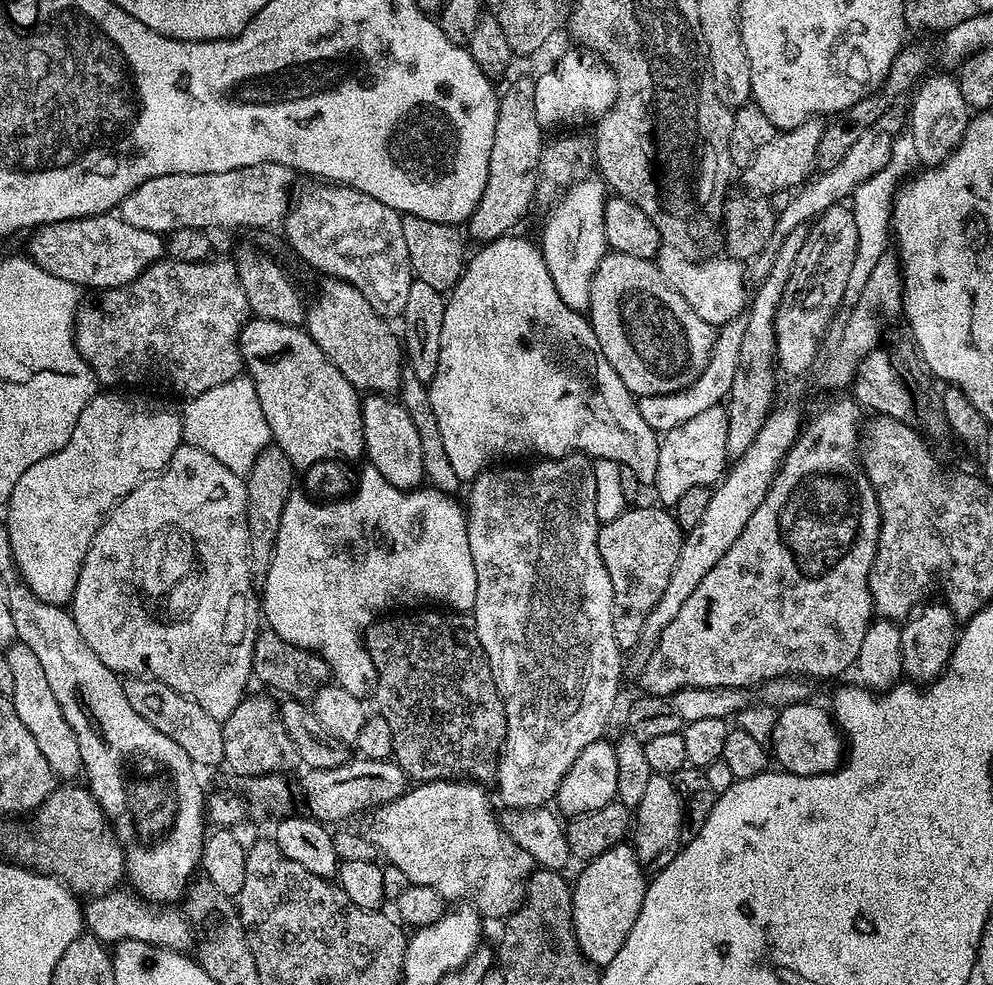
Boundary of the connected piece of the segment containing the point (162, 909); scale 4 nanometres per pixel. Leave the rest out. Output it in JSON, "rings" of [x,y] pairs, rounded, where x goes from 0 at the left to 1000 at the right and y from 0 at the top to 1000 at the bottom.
{"rings":[[[118,904],[109,906],[105,910],[92,911],[84,919],[85,941],[92,949],[97,950],[107,960],[116,960],[124,954],[134,954],[135,956],[147,956],[160,962],[170,962],[173,966],[189,969],[194,965],[193,943],[189,940],[189,932],[184,925],[177,920],[158,920],[150,916],[143,910],[138,910],[132,904]]]}

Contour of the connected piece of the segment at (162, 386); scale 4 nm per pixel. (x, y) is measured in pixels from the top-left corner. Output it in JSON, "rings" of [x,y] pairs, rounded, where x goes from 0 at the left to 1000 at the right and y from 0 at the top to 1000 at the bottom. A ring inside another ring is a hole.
{"rings":[[[162,262],[157,268],[153,268],[135,286],[124,288],[118,292],[106,292],[94,305],[86,304],[77,314],[77,331],[75,340],[79,359],[91,372],[91,376],[97,381],[98,387],[105,392],[129,392],[125,390],[138,390],[141,394],[158,394],[161,398],[174,398],[177,402],[192,404],[203,400],[207,396],[216,396],[216,392],[224,392],[224,388],[232,388],[238,382],[243,381],[244,366],[242,363],[242,336],[252,324],[248,298],[240,286],[238,269],[233,263],[218,264],[218,262],[204,263],[200,267],[192,268],[189,265],[176,264],[174,262]]]}

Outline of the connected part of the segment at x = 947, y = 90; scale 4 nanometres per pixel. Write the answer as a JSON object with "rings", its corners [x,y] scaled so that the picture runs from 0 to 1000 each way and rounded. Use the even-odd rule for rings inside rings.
{"rings":[[[959,75],[939,77],[926,90],[921,90],[918,102],[916,136],[920,140],[920,152],[924,152],[926,166],[946,169],[957,160],[959,153],[969,144],[975,131],[977,111],[973,99],[969,99],[966,80]]]}

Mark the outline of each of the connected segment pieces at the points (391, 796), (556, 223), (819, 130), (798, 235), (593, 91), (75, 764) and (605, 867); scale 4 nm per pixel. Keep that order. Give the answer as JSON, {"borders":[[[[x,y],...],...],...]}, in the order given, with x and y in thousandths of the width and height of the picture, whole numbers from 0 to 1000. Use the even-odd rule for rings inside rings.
{"borders":[[[[352,770],[344,778],[336,778],[332,782],[315,780],[305,786],[307,788],[302,792],[302,804],[310,815],[309,823],[323,835],[346,832],[359,822],[399,812],[413,796],[411,785],[394,771]]],[[[581,182],[555,208],[556,216],[548,227],[548,241],[542,244],[542,251],[548,258],[550,274],[558,282],[562,303],[580,317],[588,317],[594,307],[594,290],[602,270],[613,255],[608,232],[608,205],[610,188],[607,182]]],[[[819,120],[810,122],[802,130],[782,133],[779,144],[767,148],[767,152],[763,152],[763,156],[759,156],[757,163],[744,176],[743,183],[749,186],[748,194],[775,201],[783,193],[798,195],[805,192],[822,171],[824,144],[828,144],[831,129],[829,121]]],[[[814,227],[800,229],[800,234],[796,234],[796,238],[792,238],[792,242],[784,245],[782,252],[785,253],[780,253],[773,279],[764,285],[765,293],[756,299],[755,312],[752,314],[751,324],[749,325],[747,355],[743,359],[743,377],[739,380],[739,392],[735,392],[731,403],[731,421],[733,424],[731,457],[733,458],[734,468],[738,469],[743,465],[747,465],[747,461],[751,461],[751,457],[755,454],[755,449],[759,449],[759,445],[763,442],[763,437],[767,437],[771,424],[777,419],[778,413],[782,409],[781,382],[783,383],[783,371],[781,369],[781,316],[788,307],[788,298],[792,294],[792,286],[796,286],[796,278],[802,272],[804,258],[808,254],[808,250],[812,250],[814,232]]],[[[576,53],[567,59],[564,69],[560,70],[558,75],[552,71],[539,80],[539,114],[545,123],[596,122],[595,124],[600,124],[616,111],[621,99],[621,83],[617,73],[601,60],[588,57]]],[[[19,652],[11,654],[3,663],[6,673],[14,687],[14,701],[10,708],[14,721],[18,721],[18,729],[22,729],[26,741],[34,745],[34,753],[38,753],[38,761],[46,765],[46,774],[50,774],[50,782],[61,793],[73,794],[83,784],[83,764],[79,761],[79,749],[75,749],[75,741],[70,741],[70,733],[62,725],[62,717],[54,710],[46,683],[38,673],[38,668],[30,660],[30,656]]],[[[632,855],[618,858],[585,881],[584,890],[576,897],[578,948],[590,974],[607,981],[626,964],[626,956],[630,956],[642,924],[647,924],[647,912],[653,903],[651,883],[642,875],[639,860]]]]}

